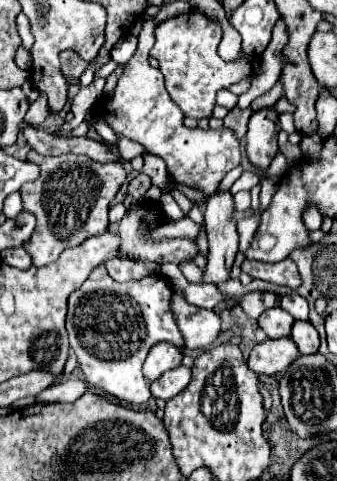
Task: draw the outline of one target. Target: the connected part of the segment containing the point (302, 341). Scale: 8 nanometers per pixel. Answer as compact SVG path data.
M296 321L292 327L292 335L294 343L298 345L300 355L312 355L318 351L320 347L320 339L318 339L318 331L312 327L310 321Z

